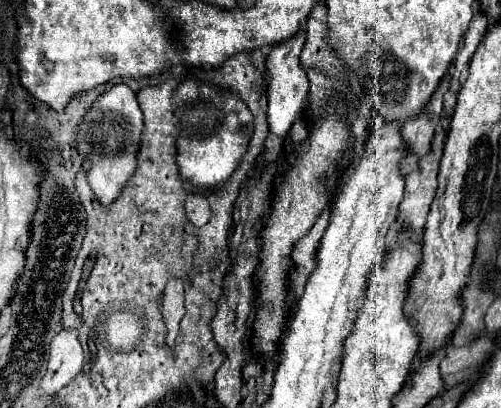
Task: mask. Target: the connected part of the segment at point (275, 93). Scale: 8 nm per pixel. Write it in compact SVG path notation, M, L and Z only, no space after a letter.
M301 29L289 41L273 47L273 51L267 57L267 69L269 69L267 121L269 121L271 135L281 139L281 143L287 143L289 131L291 131L293 123L299 119L299 115L305 111L305 103L307 103L307 95L309 95L309 79L307 79L307 73L299 65L299 55L303 51L303 43L305 43L305 31Z

